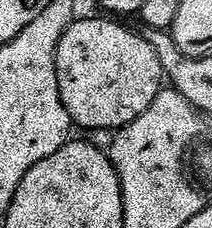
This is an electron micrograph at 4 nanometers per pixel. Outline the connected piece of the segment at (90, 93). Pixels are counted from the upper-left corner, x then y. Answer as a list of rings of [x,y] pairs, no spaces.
[[[97,16],[75,20],[60,41],[60,99],[77,128],[117,131],[152,107],[152,99],[164,88],[164,78],[160,59],[141,32],[125,29],[121,20]]]

